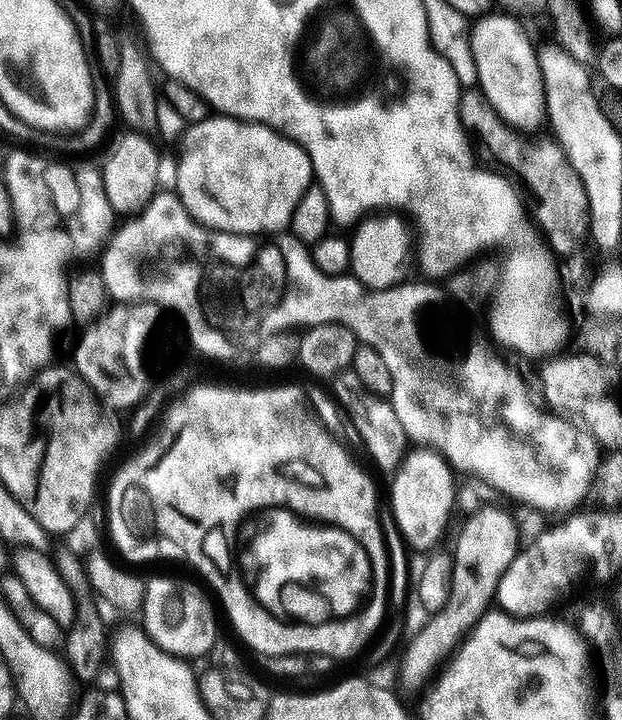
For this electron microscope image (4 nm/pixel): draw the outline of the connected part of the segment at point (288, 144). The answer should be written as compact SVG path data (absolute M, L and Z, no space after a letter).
M210 114L202 122L189 124L178 141L180 157L176 160L176 185L174 191L182 206L199 224L216 232L229 232L239 236L267 238L280 234L292 223L294 206L298 206L302 194L313 187L312 163L290 138L286 138L265 124L253 124L251 120L236 120L232 116Z

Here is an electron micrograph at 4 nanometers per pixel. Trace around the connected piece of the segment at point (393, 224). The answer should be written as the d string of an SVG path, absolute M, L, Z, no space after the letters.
M369 214L355 225L353 236L350 236L350 269L351 275L368 288L393 288L396 284L405 283L409 279L408 263L414 260L414 232L409 221L400 214Z

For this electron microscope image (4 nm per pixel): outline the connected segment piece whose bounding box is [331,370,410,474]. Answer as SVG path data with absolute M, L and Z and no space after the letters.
M345 370L331 381L331 391L341 408L348 412L350 419L356 427L356 435L359 443L364 443L368 456L387 474L395 473L400 467L406 453L410 448L410 441L406 430L402 430L402 422L398 414L394 414L394 406L391 399L377 396L375 392L365 388L362 378L351 370Z

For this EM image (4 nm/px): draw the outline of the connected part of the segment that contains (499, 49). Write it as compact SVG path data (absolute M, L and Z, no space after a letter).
M485 14L471 25L468 33L470 50L473 51L474 63L477 66L477 80L479 91L494 106L494 110L506 123L517 132L536 134L540 127L545 127L548 115L548 103L544 100L544 79L538 66L537 49L533 46L528 32L521 21L511 14L492 16Z

